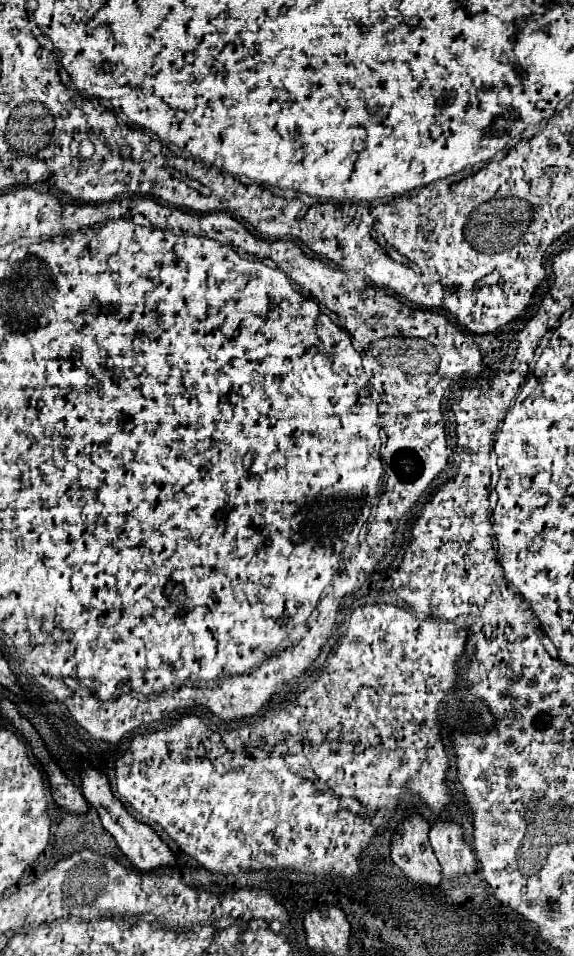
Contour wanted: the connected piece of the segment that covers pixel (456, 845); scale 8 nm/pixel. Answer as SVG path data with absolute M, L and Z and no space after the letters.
M435 820L429 830L429 840L443 868L445 878L457 878L475 870L475 856L463 838L463 830L453 820Z

